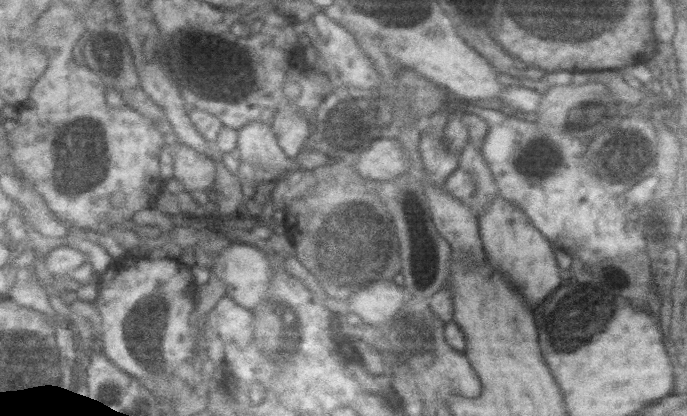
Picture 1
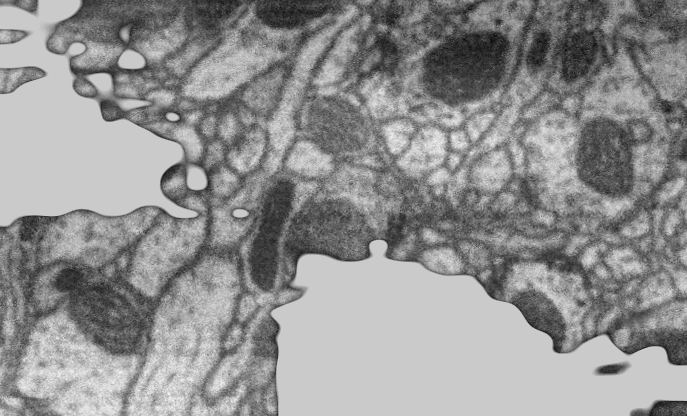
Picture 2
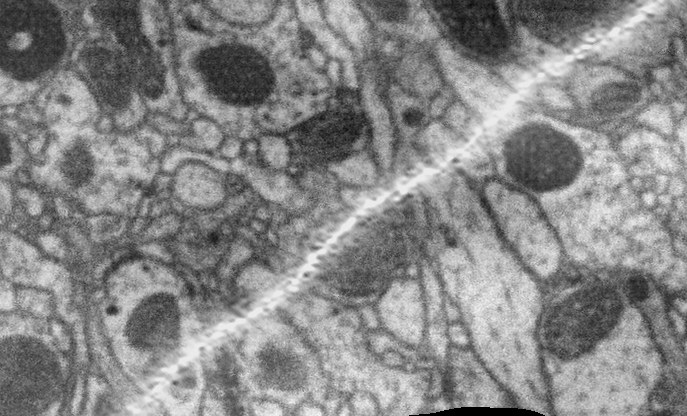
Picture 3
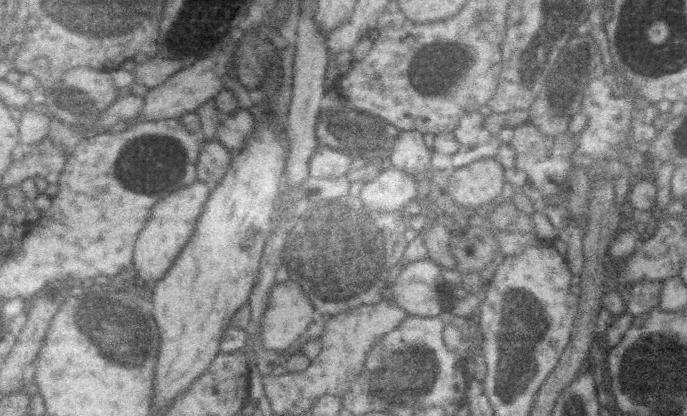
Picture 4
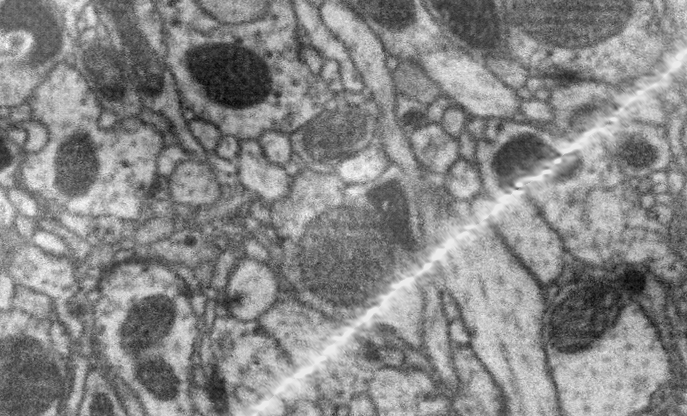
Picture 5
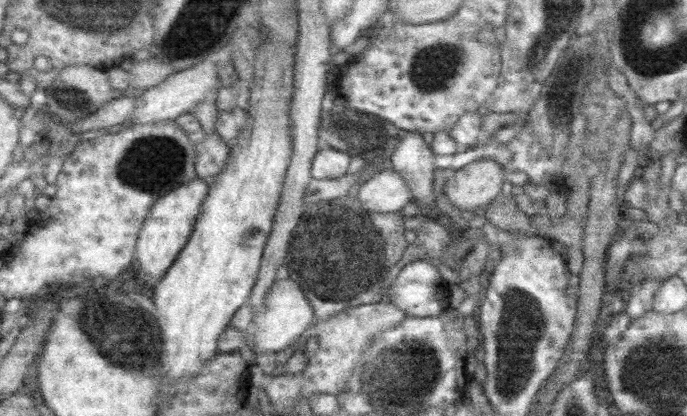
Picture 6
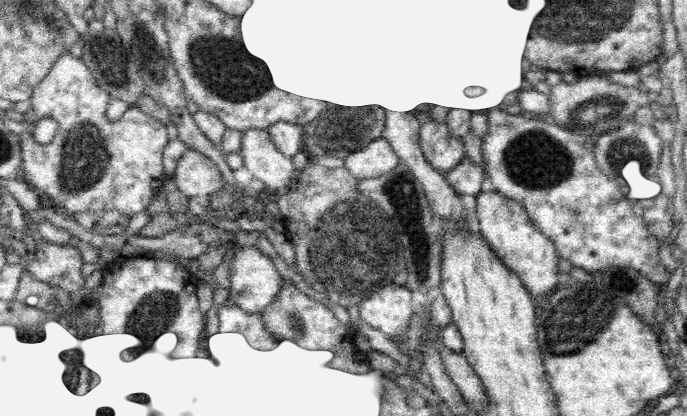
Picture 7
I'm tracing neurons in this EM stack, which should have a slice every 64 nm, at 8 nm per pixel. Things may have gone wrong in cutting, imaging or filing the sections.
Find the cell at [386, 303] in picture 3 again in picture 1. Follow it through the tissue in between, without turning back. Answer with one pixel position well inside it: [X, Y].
[378, 304]

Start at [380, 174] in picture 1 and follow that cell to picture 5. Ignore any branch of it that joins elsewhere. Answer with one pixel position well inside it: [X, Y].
[365, 166]

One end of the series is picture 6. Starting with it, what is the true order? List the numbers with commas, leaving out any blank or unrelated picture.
6, 4, 3, 5, 7, 2, 1

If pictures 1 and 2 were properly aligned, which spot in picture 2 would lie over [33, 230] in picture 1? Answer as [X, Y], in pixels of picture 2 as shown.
[653, 230]

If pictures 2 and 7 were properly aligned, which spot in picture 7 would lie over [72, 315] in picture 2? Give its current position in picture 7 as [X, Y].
[614, 315]

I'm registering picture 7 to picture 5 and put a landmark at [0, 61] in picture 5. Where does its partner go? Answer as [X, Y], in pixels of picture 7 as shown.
[7, 55]

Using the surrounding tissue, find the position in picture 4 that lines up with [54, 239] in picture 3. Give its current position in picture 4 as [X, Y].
[626, 234]

